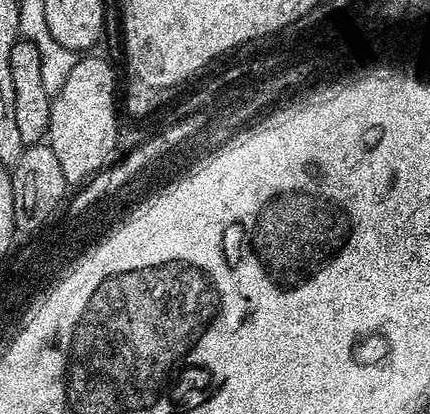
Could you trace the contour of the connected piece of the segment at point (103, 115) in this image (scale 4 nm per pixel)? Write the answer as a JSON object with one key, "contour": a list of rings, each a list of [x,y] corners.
{"contour":[[[94,56],[79,57],[76,68],[72,68],[72,72],[68,72],[68,80],[64,80],[64,88],[53,95],[50,104],[48,144],[52,152],[56,152],[56,160],[60,160],[64,180],[70,188],[105,170],[119,149],[120,106],[114,103],[114,89],[117,86],[119,89],[120,82],[114,79],[114,70],[104,59],[90,57]]]}

